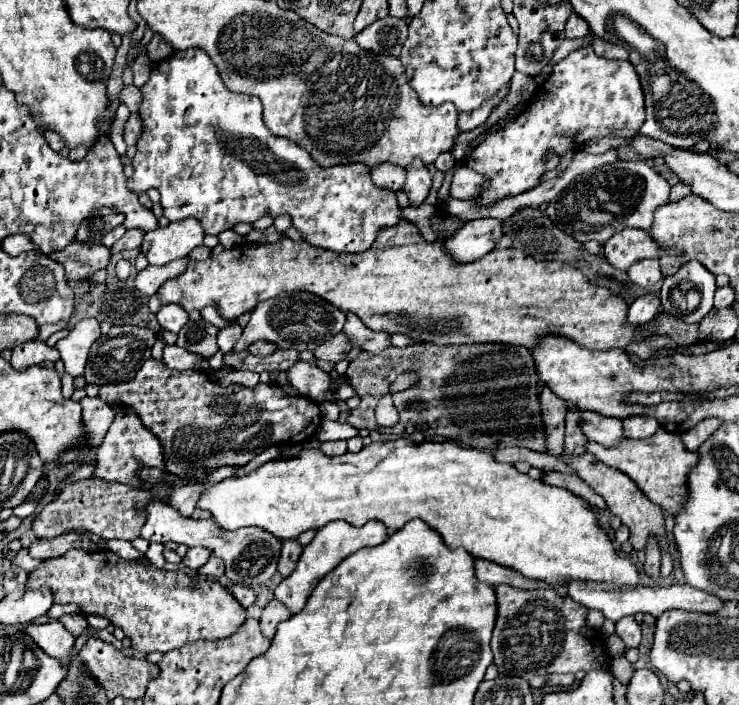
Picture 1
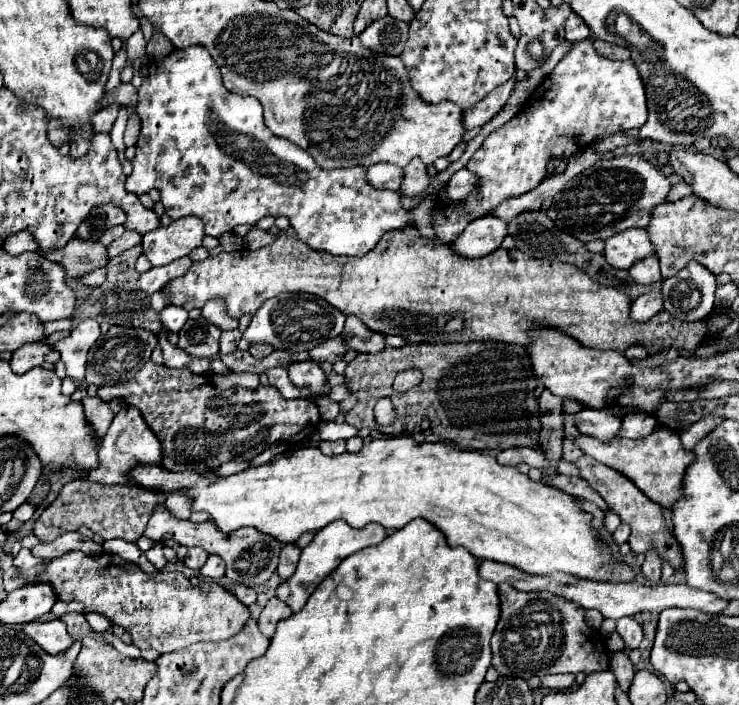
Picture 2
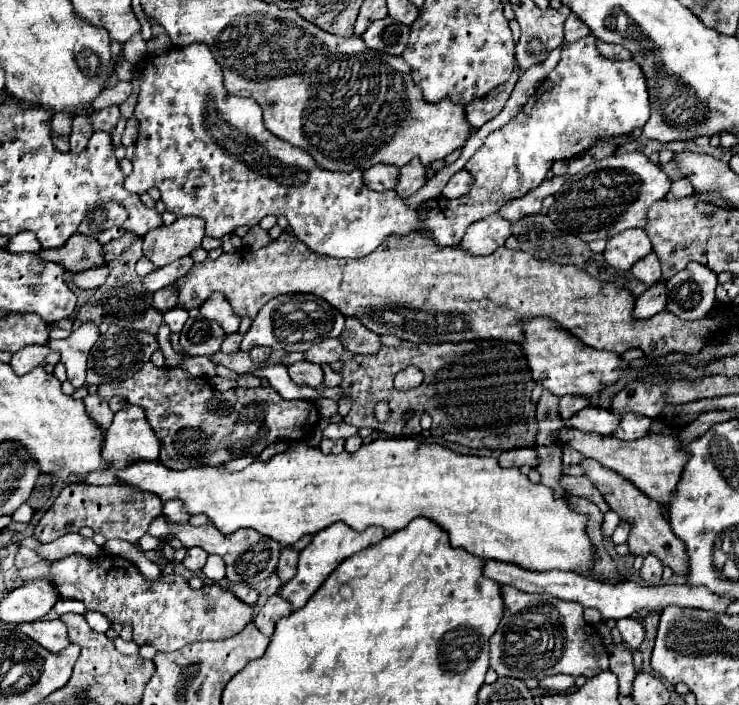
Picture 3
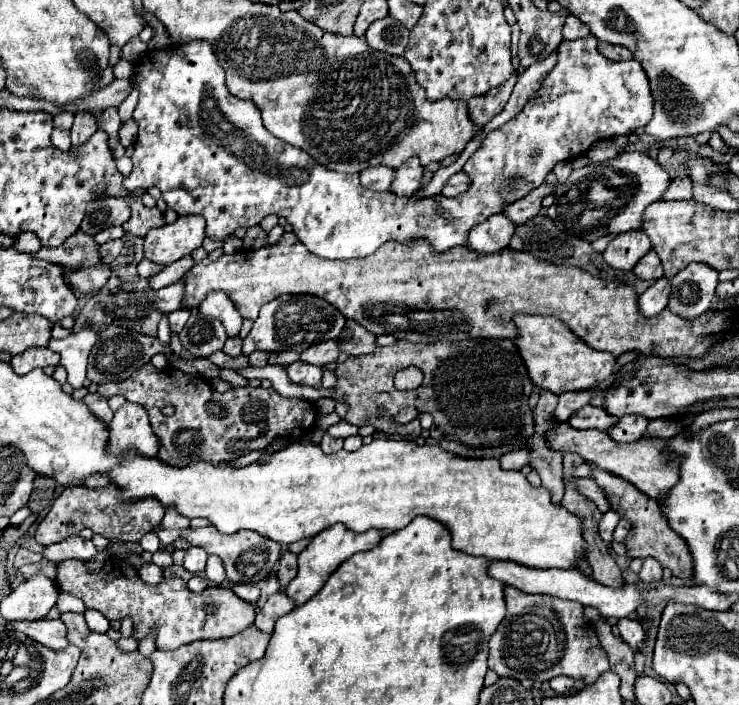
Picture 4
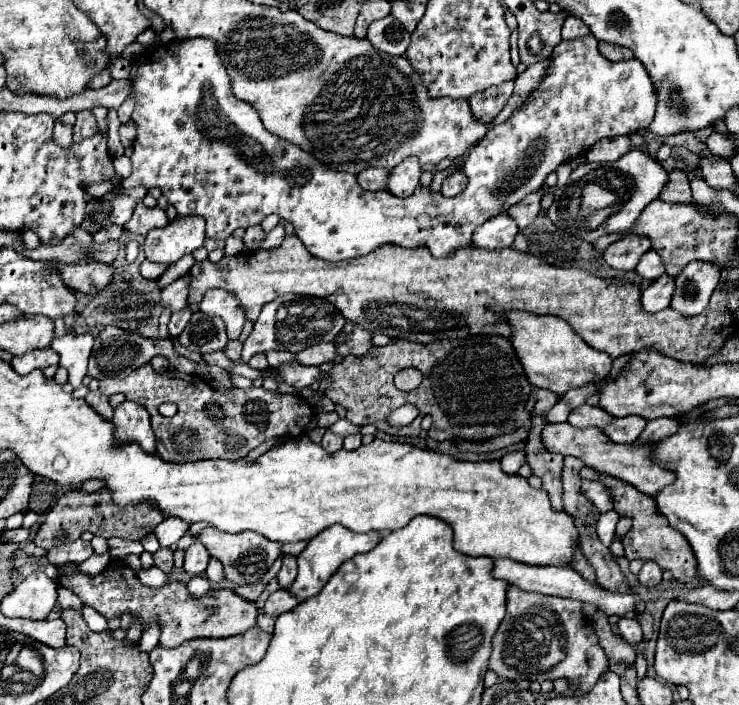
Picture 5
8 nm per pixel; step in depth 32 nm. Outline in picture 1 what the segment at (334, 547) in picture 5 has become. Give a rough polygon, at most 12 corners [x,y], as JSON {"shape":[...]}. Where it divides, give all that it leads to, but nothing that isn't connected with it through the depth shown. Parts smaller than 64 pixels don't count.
{"shape":[[326,524],[276,598],[292,614],[346,556],[388,538],[384,524]]}

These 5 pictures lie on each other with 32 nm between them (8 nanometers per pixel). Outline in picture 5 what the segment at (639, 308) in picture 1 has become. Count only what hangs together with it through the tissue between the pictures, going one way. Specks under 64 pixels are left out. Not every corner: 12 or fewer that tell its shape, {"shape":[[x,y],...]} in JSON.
{"shape":[[662,274],[642,292],[644,310],[668,308],[674,276]]}

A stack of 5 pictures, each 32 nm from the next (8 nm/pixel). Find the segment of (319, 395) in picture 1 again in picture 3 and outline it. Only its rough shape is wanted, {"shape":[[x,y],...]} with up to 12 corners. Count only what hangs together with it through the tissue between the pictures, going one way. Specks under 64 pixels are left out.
{"shape":[[310,362],[288,366],[292,382],[322,386],[322,368]]}

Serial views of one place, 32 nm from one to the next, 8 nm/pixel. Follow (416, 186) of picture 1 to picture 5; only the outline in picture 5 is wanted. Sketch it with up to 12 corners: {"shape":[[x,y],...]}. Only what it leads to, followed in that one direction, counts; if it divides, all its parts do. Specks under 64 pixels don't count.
{"shape":[[408,158],[388,176],[388,192],[410,196],[420,184],[420,164]]}

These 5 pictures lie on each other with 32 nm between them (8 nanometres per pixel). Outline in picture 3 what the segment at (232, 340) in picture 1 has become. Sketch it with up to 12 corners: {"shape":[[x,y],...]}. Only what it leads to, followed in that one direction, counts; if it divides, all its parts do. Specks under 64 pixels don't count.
{"shape":[[228,334],[224,338],[222,352],[240,350],[240,334]]}

